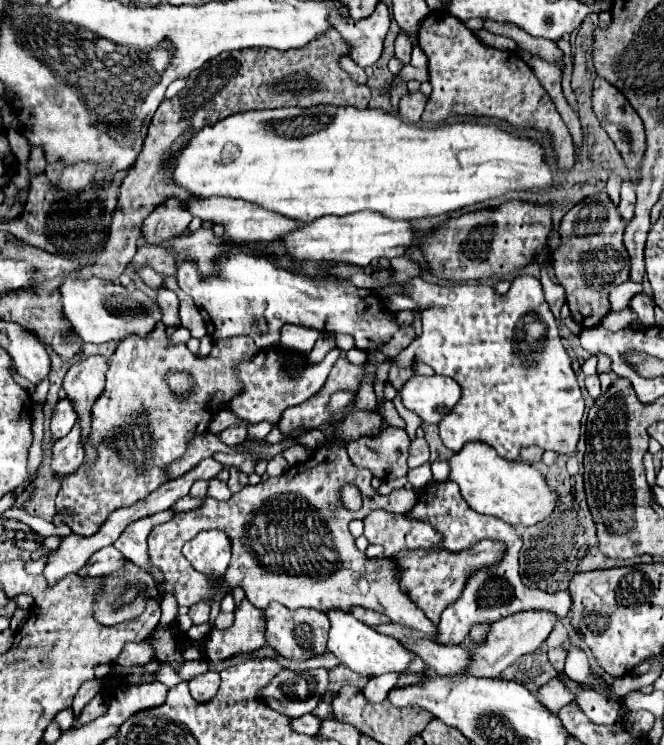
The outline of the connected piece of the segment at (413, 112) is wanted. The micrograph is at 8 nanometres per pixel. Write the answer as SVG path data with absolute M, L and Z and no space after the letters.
M414 91L414 93L406 93L400 103L398 103L398 113L402 119L406 121L412 121L412 123L418 123L422 113L424 113L424 107L426 107L426 101L428 97L422 95L422 91Z

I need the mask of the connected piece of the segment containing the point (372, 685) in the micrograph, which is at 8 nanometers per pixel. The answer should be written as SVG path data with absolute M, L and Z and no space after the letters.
M388 673L382 677L374 677L368 681L368 685L364 687L364 695L372 701L372 703L380 703L384 701L384 697L388 697L388 691L392 689L392 685L398 681L400 675L396 673Z

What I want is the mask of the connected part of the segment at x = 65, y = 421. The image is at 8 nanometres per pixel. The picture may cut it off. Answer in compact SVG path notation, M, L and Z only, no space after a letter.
M70 399L58 401L58 405L54 407L54 415L52 415L52 423L50 423L50 431L52 431L52 441L58 441L60 437L68 435L70 429L76 423L76 411L72 407Z

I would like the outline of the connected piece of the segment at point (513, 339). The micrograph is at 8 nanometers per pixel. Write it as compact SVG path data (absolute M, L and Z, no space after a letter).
M518 275L510 291L502 297L488 285L434 285L424 279L414 279L410 285L402 287L402 295L412 297L422 307L422 335L396 357L396 363L402 367L404 363L422 361L430 365L436 375L452 377L462 389L460 401L440 423L440 439L448 449L460 451L466 443L480 441L494 447L500 457L510 461L516 461L520 449L530 445L560 455L576 451L584 399L570 357L562 347L558 321L554 321L542 285L534 275Z

